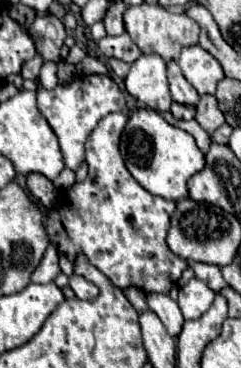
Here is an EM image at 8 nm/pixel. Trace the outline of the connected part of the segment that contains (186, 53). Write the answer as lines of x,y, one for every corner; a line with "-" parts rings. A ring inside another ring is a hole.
199,45
185,47
177,63
185,79
199,91
199,95
213,95
217,83
225,77
219,61

